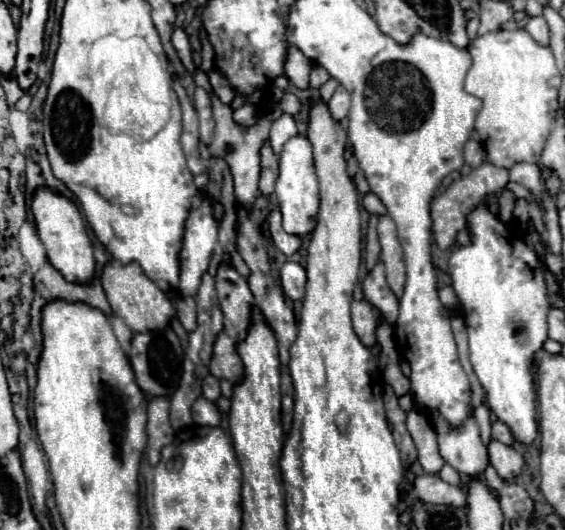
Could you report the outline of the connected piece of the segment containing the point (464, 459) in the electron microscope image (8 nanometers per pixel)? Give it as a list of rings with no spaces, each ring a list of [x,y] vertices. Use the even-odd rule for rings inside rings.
[[[428,411],[428,415],[432,419],[432,425],[436,427],[440,455],[444,457],[444,461],[466,477],[482,475],[488,467],[488,457],[474,417],[470,417],[460,431],[452,431],[446,421],[438,417],[438,413]]]

